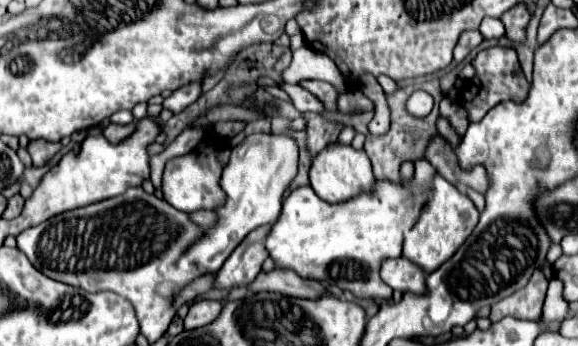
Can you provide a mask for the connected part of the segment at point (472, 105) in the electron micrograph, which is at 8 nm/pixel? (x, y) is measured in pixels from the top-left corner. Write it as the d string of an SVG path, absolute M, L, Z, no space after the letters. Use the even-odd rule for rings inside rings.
M493 46L487 50L481 50L475 60L471 62L475 68L475 78L469 80L467 92L463 92L463 98L457 98L457 104L467 108L467 118L469 122L479 122L497 102L511 100L511 102L523 102L527 98L527 92L531 84L525 80L523 70L517 60L515 48L503 48L503 46Z

